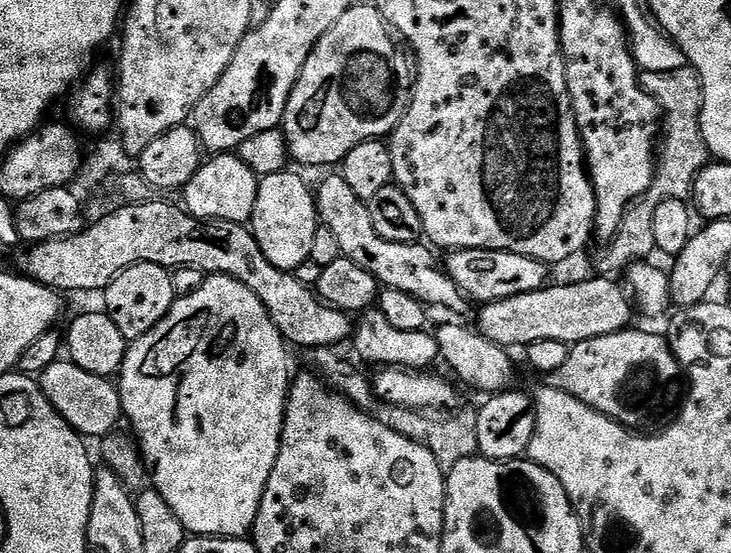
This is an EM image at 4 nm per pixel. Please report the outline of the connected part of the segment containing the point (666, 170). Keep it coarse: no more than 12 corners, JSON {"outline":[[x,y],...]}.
{"outline":[[689,64],[640,72],[664,115],[655,180],[610,244],[656,244],[661,199],[687,201],[710,162]]}

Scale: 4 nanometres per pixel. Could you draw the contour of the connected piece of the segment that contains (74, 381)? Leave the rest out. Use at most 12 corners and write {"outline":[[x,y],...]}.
{"outline":[[67,358],[38,377],[75,432],[103,438],[121,423],[120,390]]}

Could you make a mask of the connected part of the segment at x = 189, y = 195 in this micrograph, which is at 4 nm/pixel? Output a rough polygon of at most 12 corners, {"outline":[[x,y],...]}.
{"outline":[[236,154],[205,159],[182,190],[200,220],[247,225],[260,180]]}

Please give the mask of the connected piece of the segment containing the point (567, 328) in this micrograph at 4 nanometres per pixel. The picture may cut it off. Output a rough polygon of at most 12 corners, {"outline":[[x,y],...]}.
{"outline":[[612,278],[556,284],[479,309],[490,342],[523,349],[623,332]]}

